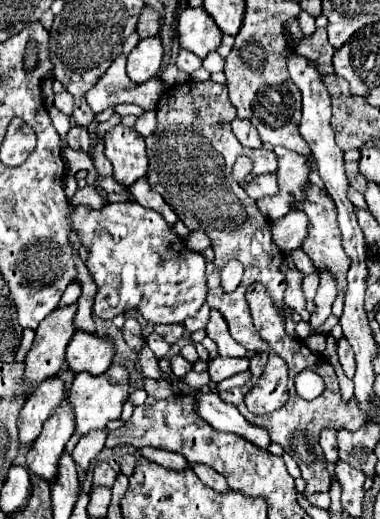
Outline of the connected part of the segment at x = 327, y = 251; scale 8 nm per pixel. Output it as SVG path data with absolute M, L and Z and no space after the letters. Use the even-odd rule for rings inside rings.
M308 185L306 187L306 201L294 203L294 207L302 209L310 219L308 239L304 241L302 249L310 255L310 259L314 261L314 265L318 269L330 269L334 273L338 291L342 291L344 289L344 277L346 277L346 271L348 271L348 257L346 257L346 253L344 253L344 249L340 245L340 233L338 233L338 225L336 225L336 213L334 213L332 199L326 197L322 189L318 189L314 185Z

